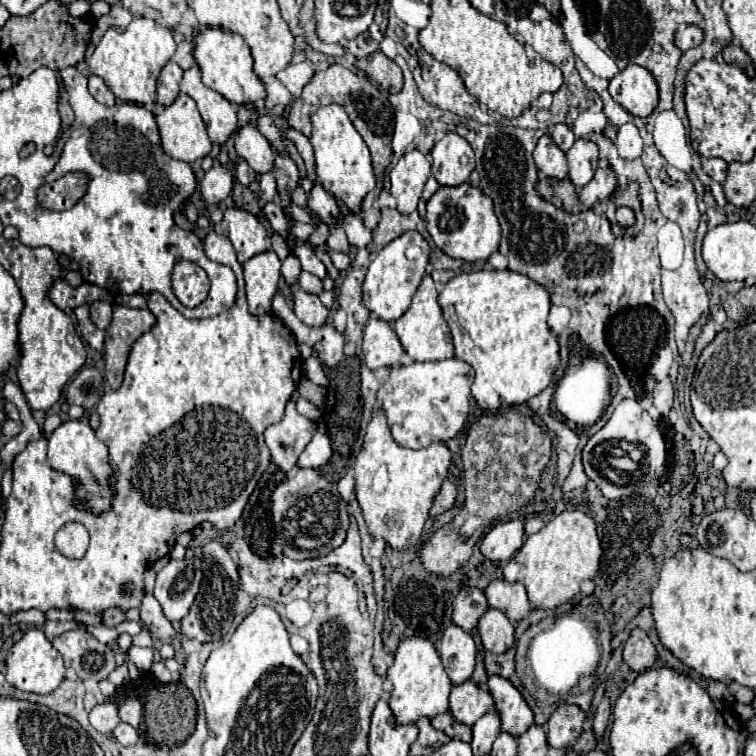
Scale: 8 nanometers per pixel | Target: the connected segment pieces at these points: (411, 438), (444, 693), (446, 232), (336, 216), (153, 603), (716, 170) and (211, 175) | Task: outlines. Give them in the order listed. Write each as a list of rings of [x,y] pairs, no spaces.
[[[459,359],[427,361],[395,367],[377,393],[377,403],[387,417],[397,445],[423,449],[437,441],[453,439],[465,425],[471,401],[471,367]]]
[[[421,637],[405,639],[395,651],[395,661],[387,671],[387,679],[393,685],[389,707],[397,725],[415,723],[421,717],[433,719],[449,709],[449,691],[453,685],[431,641],[425,641]]]
[[[469,183],[459,187],[441,187],[427,201],[427,231],[433,237],[437,249],[453,259],[463,261],[485,261],[491,253],[497,251],[501,239],[501,227],[493,213],[493,205],[489,197],[485,197],[479,189]]]
[[[315,185],[315,189],[311,191],[311,197],[309,197],[309,209],[313,213],[317,213],[321,217],[323,223],[341,223],[343,221],[343,215],[335,203],[335,199],[321,187],[321,185]]]
[[[149,567],[145,571],[145,601],[141,603],[139,611],[141,611],[141,623],[151,631],[153,637],[161,639],[161,641],[169,641],[175,637],[175,629],[171,625],[171,621],[163,615],[161,605],[157,603],[157,599],[153,597],[153,583],[155,583],[155,571],[153,567]]]
[[[701,159],[701,163],[703,163],[703,171],[711,179],[715,179],[719,183],[725,181],[725,169],[727,169],[727,163],[725,161],[721,161],[721,159]]]
[[[213,165],[199,183],[201,199],[205,203],[219,203],[233,191],[233,175],[225,165]]]

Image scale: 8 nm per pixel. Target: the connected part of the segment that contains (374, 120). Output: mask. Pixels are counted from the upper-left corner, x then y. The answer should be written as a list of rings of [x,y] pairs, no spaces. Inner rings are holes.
[[[331,65],[325,71],[317,71],[311,81],[303,87],[303,95],[291,103],[289,109],[289,125],[297,131],[301,131],[305,137],[309,137],[309,115],[315,107],[315,111],[323,105],[329,103],[337,103],[341,105],[351,123],[355,125],[355,129],[359,131],[359,135],[363,137],[363,141],[367,143],[371,157],[373,157],[373,167],[377,169],[377,179],[379,183],[383,181],[383,171],[385,167],[391,163],[391,137],[393,137],[393,125],[395,125],[395,111],[391,105],[383,103],[383,99],[379,99],[379,87],[367,79],[367,77],[359,77],[355,73],[351,73],[349,69],[345,69],[343,65]]]

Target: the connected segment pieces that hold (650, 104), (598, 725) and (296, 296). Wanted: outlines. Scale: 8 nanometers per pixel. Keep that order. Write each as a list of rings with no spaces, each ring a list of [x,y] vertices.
[[[629,65],[609,81],[611,97],[635,117],[647,117],[657,107],[657,83],[641,65]]]
[[[605,693],[597,711],[595,711],[595,717],[593,717],[593,731],[597,733],[597,737],[603,735],[607,723],[609,723],[609,715],[611,715],[611,705],[609,705],[609,695]]]
[[[297,283],[291,287],[291,291],[293,291],[293,311],[301,323],[309,327],[319,327],[327,321],[329,311],[325,309],[325,305],[319,301],[317,295],[305,293]]]

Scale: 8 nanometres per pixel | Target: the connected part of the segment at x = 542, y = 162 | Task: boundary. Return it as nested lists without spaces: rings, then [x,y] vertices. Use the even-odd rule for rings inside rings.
[[[543,135],[533,151],[533,159],[539,171],[543,171],[547,177],[553,179],[565,179],[569,169],[567,169],[567,159],[565,153],[551,141],[549,135]]]

